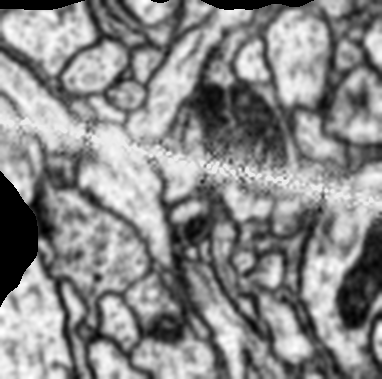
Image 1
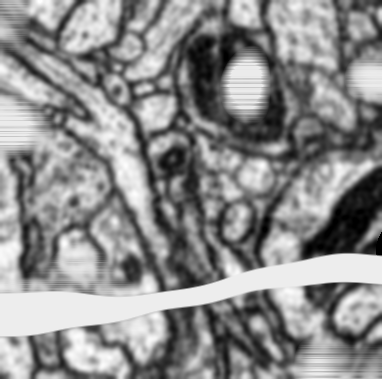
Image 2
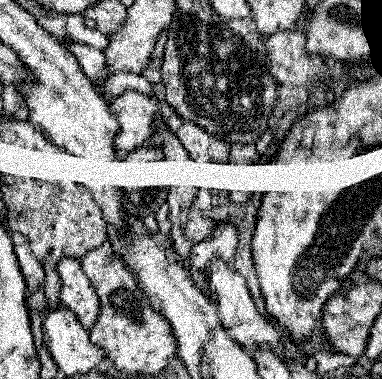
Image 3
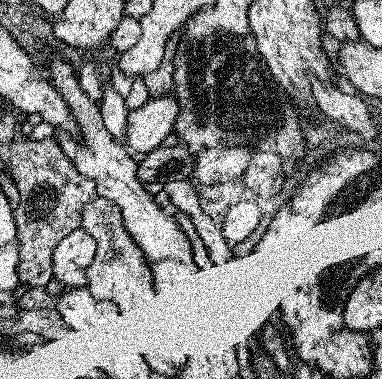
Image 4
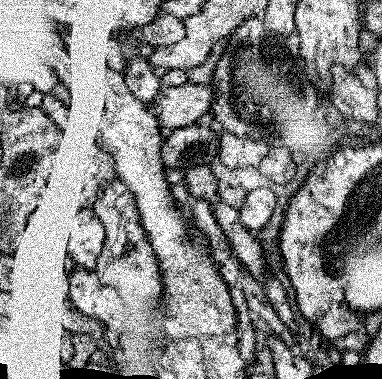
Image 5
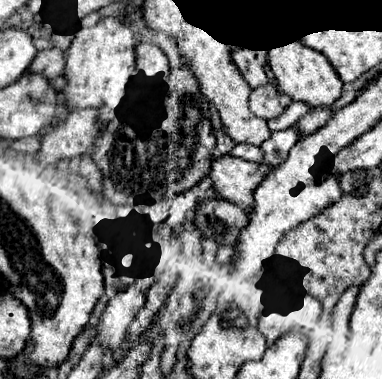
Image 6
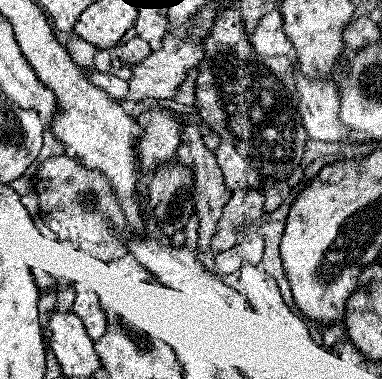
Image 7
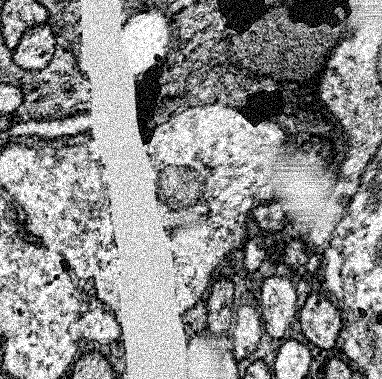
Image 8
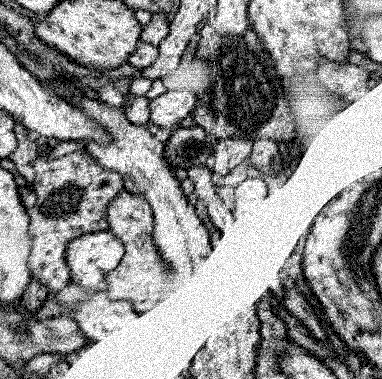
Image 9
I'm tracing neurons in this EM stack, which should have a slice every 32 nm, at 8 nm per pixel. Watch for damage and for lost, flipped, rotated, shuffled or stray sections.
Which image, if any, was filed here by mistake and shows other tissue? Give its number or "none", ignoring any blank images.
8

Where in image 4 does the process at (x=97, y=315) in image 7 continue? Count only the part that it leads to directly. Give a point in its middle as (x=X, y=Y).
(x=73, y=253)

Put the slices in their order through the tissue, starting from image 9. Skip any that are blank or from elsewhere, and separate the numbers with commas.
9, 4, 5, 2, 6, 1, 3, 7

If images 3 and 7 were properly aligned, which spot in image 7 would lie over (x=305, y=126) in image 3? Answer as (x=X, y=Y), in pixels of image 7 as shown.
(x=333, y=172)

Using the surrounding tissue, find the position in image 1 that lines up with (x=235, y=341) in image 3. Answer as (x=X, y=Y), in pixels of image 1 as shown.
(x=285, y=364)

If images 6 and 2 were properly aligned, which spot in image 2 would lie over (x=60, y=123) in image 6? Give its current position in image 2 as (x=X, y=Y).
(x=337, y=87)

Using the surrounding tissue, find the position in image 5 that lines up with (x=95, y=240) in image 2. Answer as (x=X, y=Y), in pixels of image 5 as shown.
(x=102, y=223)

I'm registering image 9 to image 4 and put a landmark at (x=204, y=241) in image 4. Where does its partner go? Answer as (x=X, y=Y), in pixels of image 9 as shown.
(x=218, y=225)

